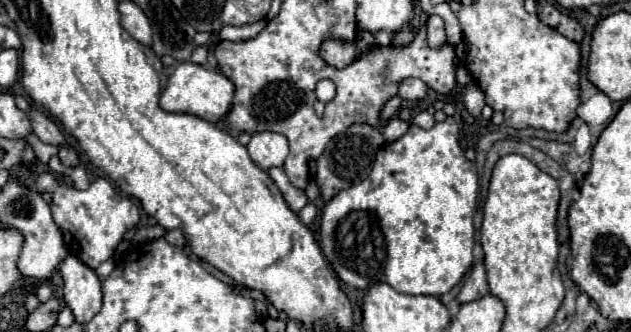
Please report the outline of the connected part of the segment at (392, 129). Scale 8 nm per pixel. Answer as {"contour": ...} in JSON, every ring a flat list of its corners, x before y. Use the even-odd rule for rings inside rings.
{"contour":[[393,118,393,120,383,128,383,138,385,138,385,142,387,142,387,144,395,142,397,138,401,138,401,136,407,132,407,128,409,128,409,122,403,122,403,120,399,120,399,118]]}

